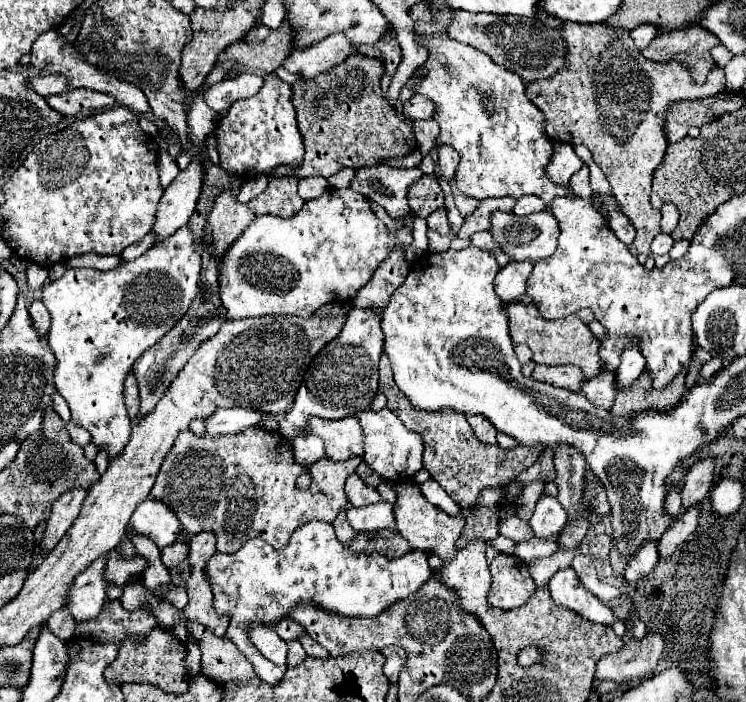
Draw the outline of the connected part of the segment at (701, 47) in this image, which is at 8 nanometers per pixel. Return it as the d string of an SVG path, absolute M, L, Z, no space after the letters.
M687 26L683 30L673 30L671 34L657 36L645 50L643 56L653 62L673 62L681 60L691 66L695 82L703 84L709 70L715 66L709 50L719 44L719 40L701 26Z

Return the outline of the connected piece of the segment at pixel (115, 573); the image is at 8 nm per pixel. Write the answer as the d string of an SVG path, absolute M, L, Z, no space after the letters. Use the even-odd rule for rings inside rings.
M107 552L107 568L105 568L105 578L115 584L125 584L131 576L141 576L147 562L137 554L135 558L123 558L117 552Z

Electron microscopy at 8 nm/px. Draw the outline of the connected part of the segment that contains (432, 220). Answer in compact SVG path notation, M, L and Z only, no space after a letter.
M445 208L435 210L433 214L429 214L429 216L427 216L427 224L429 224L429 228L437 230L439 234L449 234L449 232L451 232L451 224L449 224L449 220L447 220Z

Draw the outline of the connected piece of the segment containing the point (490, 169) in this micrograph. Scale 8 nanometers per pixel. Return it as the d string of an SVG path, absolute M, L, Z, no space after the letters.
M419 36L419 40L423 40L423 44L429 48L429 60L423 66L427 70L427 76L423 80L409 78L407 84L415 88L417 94L423 94L425 98L431 98L437 104L435 120L441 126L437 144L439 146L449 144L461 156L461 162L455 172L457 188L465 196L477 200L485 200L489 196L521 198L533 194L545 202L545 208L551 208L555 196L575 198L569 186L559 186L547 178L545 168L553 156L553 142L549 134L545 134L545 118L541 110L535 108L535 104L525 94L525 84L521 82L521 78L511 70L493 64L487 54L481 54L479 50L455 42L447 36L433 36L433 38Z

